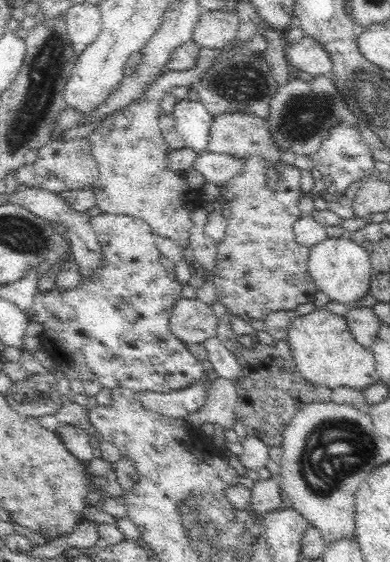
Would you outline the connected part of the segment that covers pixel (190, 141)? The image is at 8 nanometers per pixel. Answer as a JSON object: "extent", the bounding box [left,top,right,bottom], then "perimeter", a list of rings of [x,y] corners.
{"extent":[173,100,213,154],"perimeter":[[[180,100],[174,106],[173,118],[183,147],[197,154],[207,149],[213,117],[199,101]]]}

